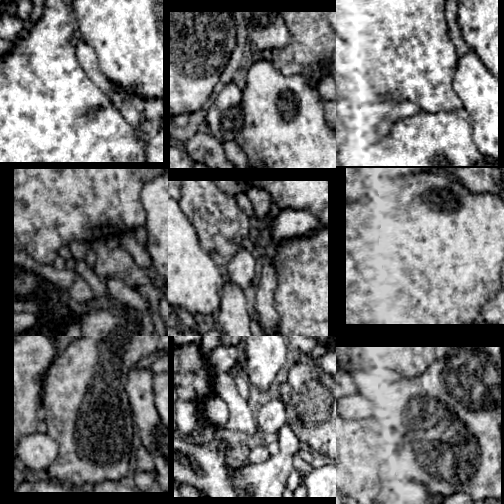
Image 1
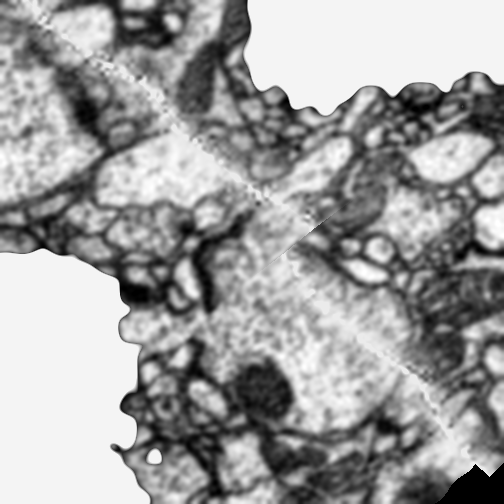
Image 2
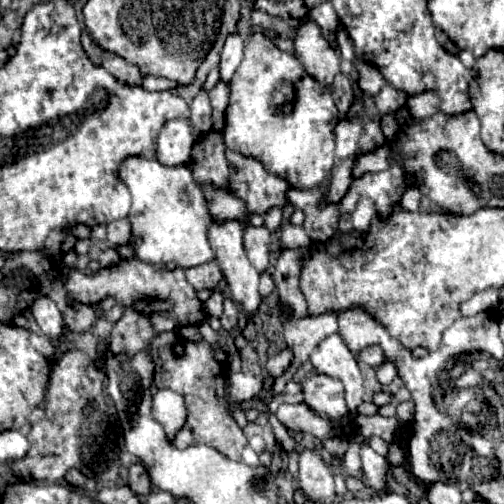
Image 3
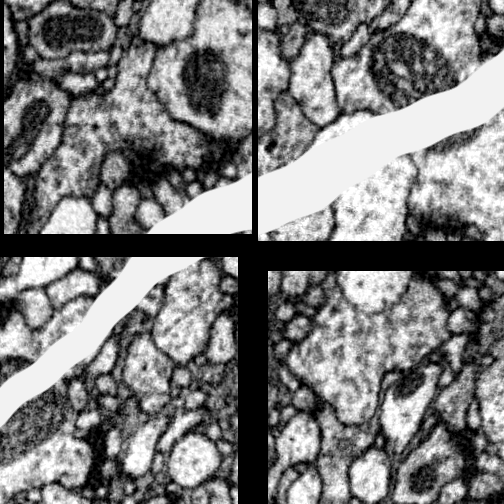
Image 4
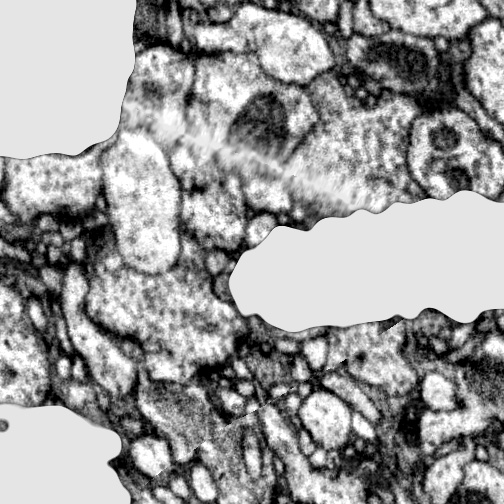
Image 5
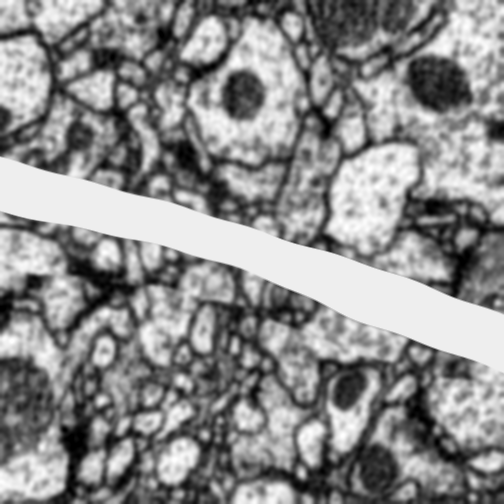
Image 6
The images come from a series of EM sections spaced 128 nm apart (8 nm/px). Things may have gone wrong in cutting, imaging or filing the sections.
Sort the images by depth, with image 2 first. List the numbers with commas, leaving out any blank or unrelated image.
2, 1, 3, 6, 4, 5

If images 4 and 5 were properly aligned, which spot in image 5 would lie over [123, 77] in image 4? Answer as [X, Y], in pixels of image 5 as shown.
[345, 110]

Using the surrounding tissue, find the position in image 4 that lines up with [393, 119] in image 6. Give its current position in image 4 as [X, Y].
[363, 103]

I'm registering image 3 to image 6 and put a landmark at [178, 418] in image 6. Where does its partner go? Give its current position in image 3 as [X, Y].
[304, 414]

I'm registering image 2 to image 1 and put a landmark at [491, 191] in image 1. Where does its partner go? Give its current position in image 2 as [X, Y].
[303, 446]

